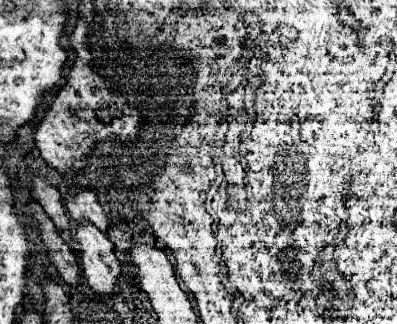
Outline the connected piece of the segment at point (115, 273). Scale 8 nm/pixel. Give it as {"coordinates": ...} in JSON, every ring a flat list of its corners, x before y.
{"coordinates":[[88,222,78,226,74,238,80,246,80,258,88,286,98,296,116,296,122,270,114,254,114,244,106,234]]}

